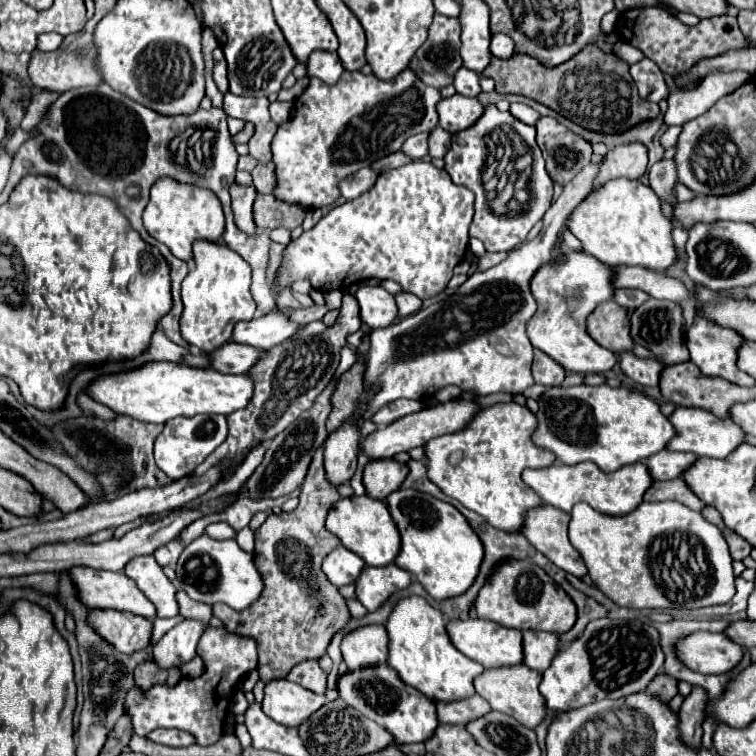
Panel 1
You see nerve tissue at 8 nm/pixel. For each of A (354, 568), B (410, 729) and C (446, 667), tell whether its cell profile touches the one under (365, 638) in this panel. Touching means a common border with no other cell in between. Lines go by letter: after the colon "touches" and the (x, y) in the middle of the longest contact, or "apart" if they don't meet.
A: apart
B: touches (368, 666)
C: touches (387, 644)

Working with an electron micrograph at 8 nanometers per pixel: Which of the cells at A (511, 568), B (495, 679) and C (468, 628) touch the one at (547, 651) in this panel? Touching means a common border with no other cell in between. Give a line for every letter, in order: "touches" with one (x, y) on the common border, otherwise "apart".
A: touches (541, 631)
B: touches (532, 668)
C: touches (522, 647)

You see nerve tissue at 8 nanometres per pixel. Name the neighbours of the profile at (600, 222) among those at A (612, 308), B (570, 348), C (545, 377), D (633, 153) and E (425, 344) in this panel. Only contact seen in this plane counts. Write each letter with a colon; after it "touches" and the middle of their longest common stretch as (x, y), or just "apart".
A: apart
B: touches (597, 258)
C: apart
D: touches (615, 178)
E: touches (577, 206)

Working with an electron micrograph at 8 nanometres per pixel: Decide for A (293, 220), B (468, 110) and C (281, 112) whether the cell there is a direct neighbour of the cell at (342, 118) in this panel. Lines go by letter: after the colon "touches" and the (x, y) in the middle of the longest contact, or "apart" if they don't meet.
A: touches (290, 202)
B: touches (436, 110)
C: touches (291, 115)

